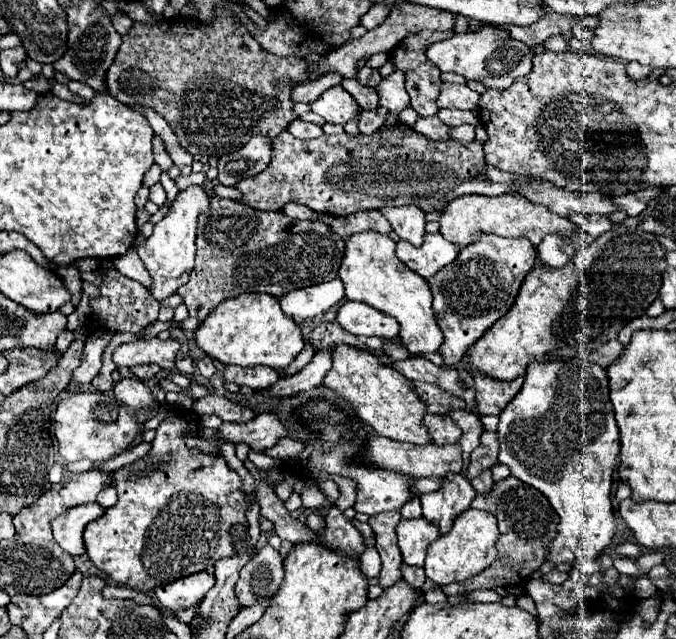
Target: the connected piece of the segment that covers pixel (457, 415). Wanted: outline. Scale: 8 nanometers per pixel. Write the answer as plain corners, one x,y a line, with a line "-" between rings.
450,410
450,412
444,412
440,416
450,418
462,430
462,436
460,436
458,444
462,448
462,460
464,460
462,468
466,470
470,454
480,444
480,434
484,432
484,428
480,424
480,418
476,414
472,414
472,412
466,412
466,410

